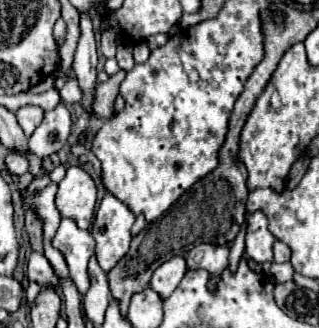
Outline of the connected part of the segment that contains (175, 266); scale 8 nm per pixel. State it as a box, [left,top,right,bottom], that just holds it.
[150,255,188,299]

